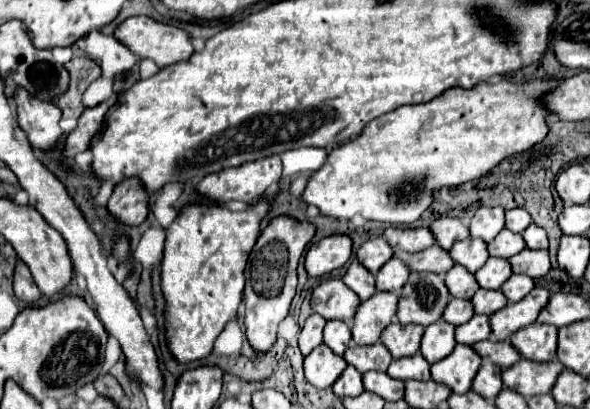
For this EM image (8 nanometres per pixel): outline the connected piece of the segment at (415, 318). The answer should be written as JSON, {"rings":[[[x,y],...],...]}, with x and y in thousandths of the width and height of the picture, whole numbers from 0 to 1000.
{"rings":[[[707,667],[693,672],[693,687],[683,697],[683,716],[676,726],[673,780],[707,795],[731,795],[747,780],[754,746],[761,741],[761,707],[741,667]]]}

